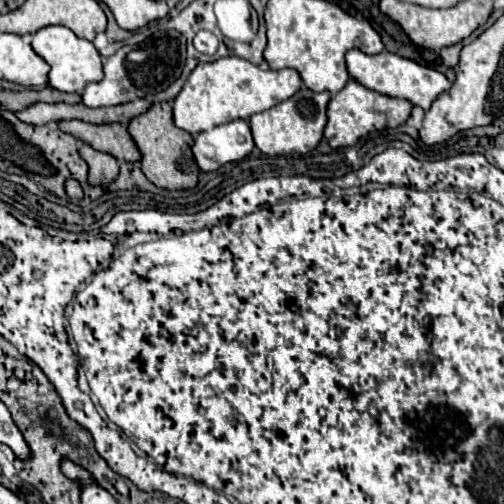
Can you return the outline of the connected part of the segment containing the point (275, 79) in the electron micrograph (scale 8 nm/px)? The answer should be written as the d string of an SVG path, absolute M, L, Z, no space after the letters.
M221 57L213 63L199 63L173 101L173 121L179 129L195 137L215 125L249 119L255 113L271 109L295 95L301 83L303 81L295 69L261 69L239 57Z

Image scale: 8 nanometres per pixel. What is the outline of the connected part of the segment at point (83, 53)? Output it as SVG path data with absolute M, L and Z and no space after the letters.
M63 25L55 27L43 27L31 37L31 47L33 51L47 61L51 67L49 71L49 85L57 91L65 93L81 93L87 83L91 81L101 81L103 79L103 69L101 69L101 57L95 49L95 45L87 39L77 37L71 29Z

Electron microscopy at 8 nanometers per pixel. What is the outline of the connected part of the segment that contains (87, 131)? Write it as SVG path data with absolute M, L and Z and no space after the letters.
M71 119L71 121L59 121L59 129L63 133L69 133L69 135L81 139L83 143L91 145L93 149L97 149L101 153L113 155L115 159L125 159L131 163L141 159L141 153L137 151L127 129L119 123L93 125L93 123Z

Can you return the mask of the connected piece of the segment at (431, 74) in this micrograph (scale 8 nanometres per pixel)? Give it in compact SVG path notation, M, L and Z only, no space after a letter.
M351 49L347 55L345 55L345 61L347 61L347 71L349 75L361 83L363 87L371 89L371 91L377 91L377 93L383 93L383 95L389 95L389 97L397 97L397 99L407 99L411 105L415 107L421 107L421 109L429 109L431 103L445 91L449 91L451 83L447 81L447 77L435 69L429 69L429 67L423 67L423 65L417 65L405 57L399 57L395 53L389 53L389 51L381 51L377 55L365 55L357 49Z

